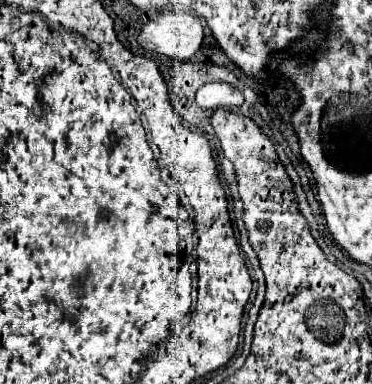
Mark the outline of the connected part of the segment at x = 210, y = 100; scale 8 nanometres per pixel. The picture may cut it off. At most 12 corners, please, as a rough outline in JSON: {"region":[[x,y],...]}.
{"region":[[224,81],[198,89],[204,109],[232,109],[244,103],[238,87]]}

